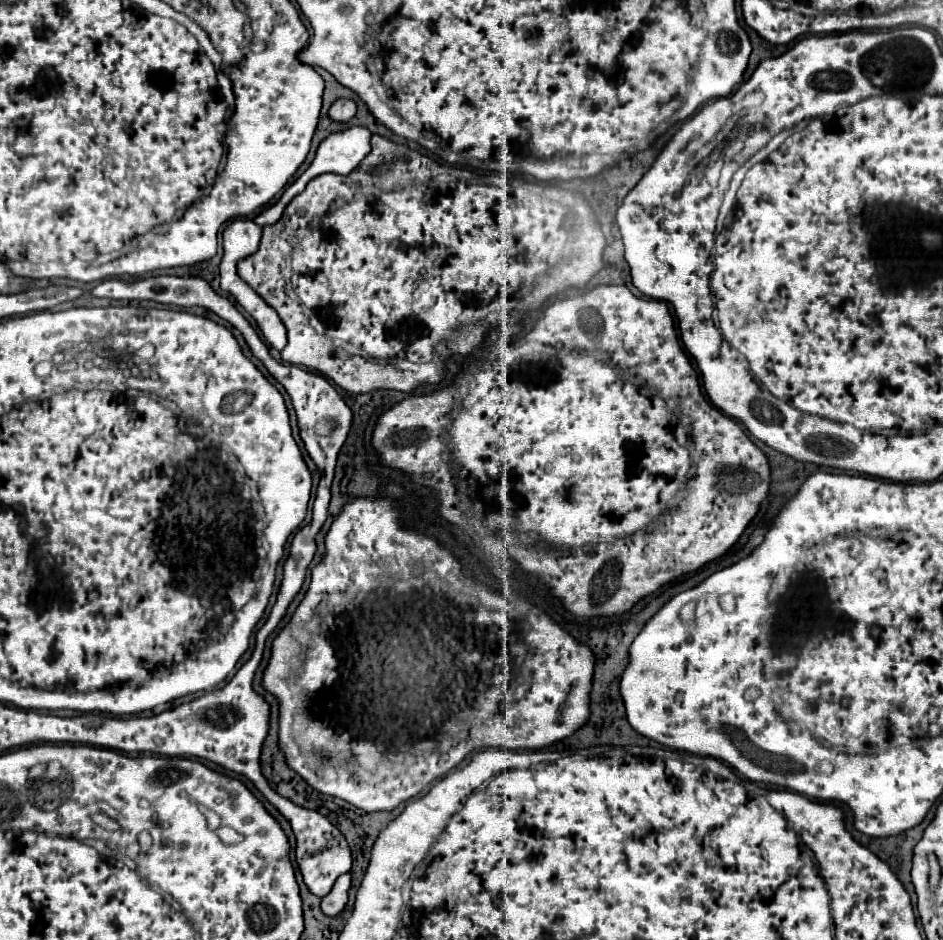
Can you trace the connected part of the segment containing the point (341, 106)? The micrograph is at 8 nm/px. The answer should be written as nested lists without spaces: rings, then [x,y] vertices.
[[[338,99],[330,107],[330,117],[334,121],[350,121],[356,113],[356,103],[352,99]]]

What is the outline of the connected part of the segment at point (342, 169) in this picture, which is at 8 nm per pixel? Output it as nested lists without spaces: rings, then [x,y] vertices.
[[[354,125],[354,127],[350,127],[350,129],[344,129],[344,131],[330,133],[330,135],[320,143],[320,147],[318,147],[318,151],[316,151],[316,157],[314,157],[314,161],[310,163],[310,167],[282,193],[282,197],[278,199],[278,203],[274,203],[274,205],[270,205],[268,209],[260,211],[260,213],[254,217],[254,221],[256,221],[258,225],[276,223],[276,221],[282,217],[282,211],[286,209],[286,205],[288,205],[298,193],[304,191],[304,187],[308,185],[308,181],[312,181],[312,179],[318,177],[318,175],[322,175],[322,173],[348,175],[350,171],[354,171],[354,169],[360,165],[360,161],[370,153],[370,137],[372,137],[372,133],[368,131],[368,127],[358,127],[358,125]]]

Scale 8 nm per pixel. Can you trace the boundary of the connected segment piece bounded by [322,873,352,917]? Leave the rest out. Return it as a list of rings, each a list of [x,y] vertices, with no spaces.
[[[346,873],[346,875],[340,875],[332,887],[332,891],[322,899],[322,911],[328,915],[328,917],[334,917],[338,915],[346,903],[348,903],[348,889],[350,889],[350,883],[352,883],[352,875]]]

